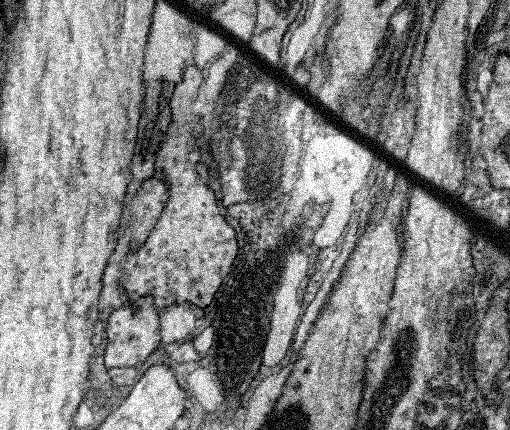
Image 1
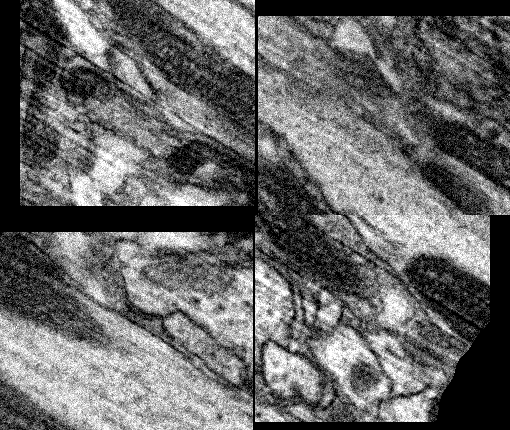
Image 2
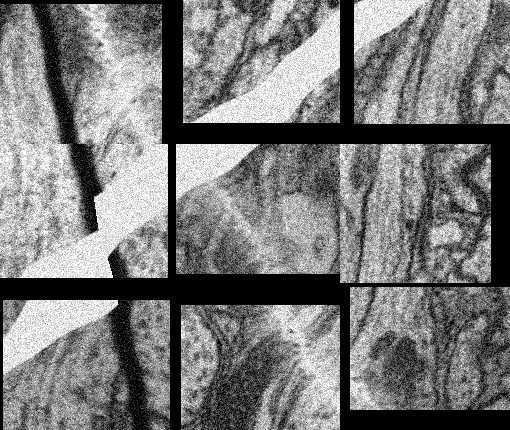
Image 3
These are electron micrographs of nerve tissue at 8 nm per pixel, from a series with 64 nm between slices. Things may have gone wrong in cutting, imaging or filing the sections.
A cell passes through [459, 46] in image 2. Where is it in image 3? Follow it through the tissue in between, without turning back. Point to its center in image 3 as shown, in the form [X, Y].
[465, 385]

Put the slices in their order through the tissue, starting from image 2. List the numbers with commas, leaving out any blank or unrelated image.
2, 3, 1

